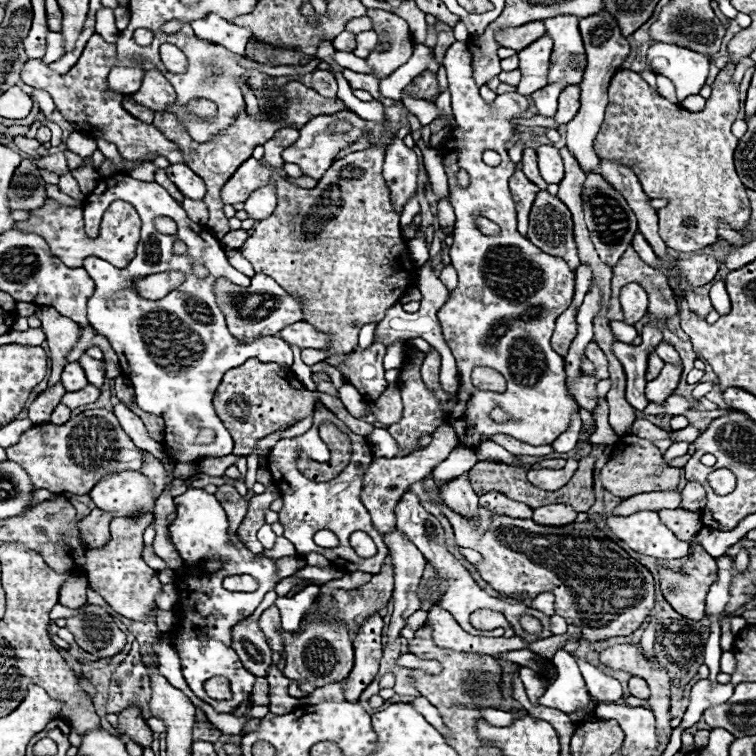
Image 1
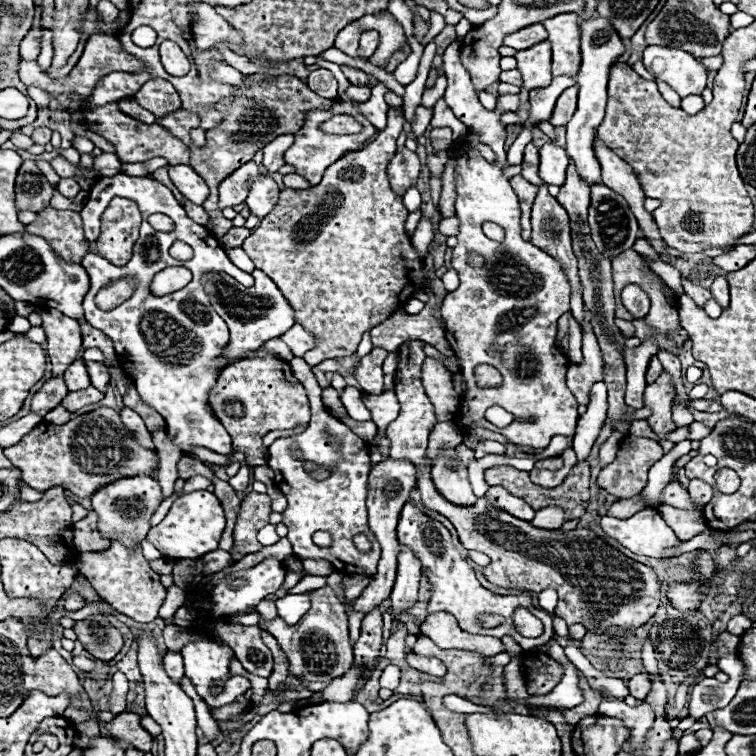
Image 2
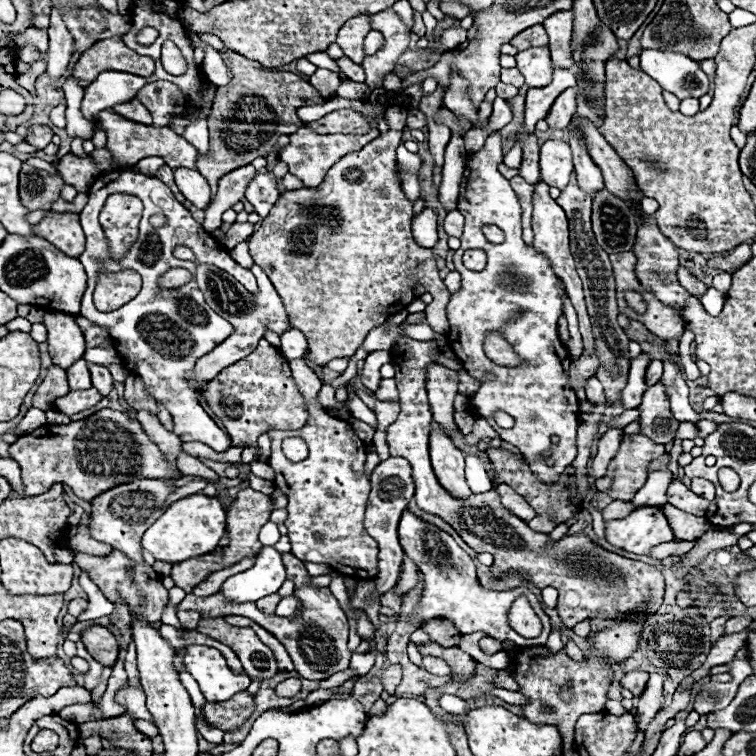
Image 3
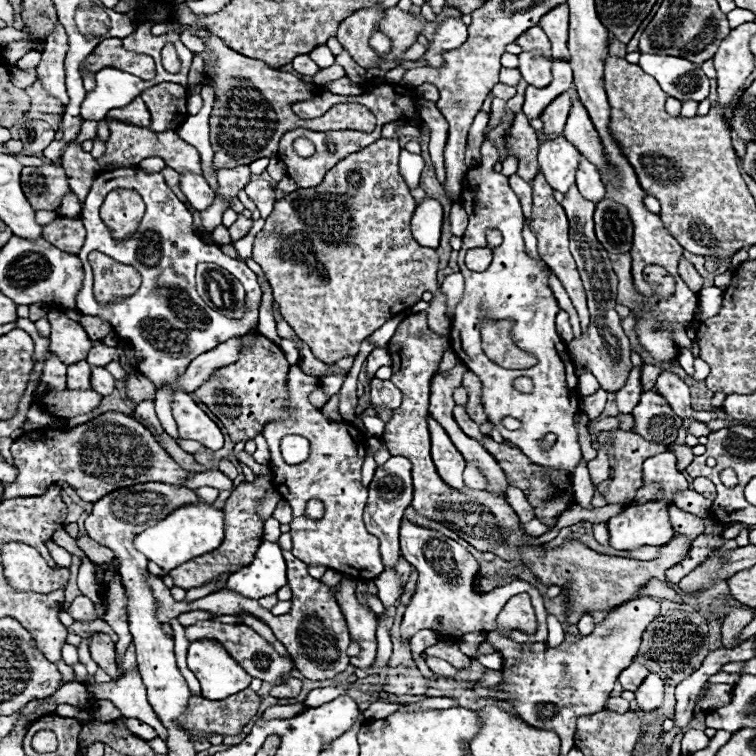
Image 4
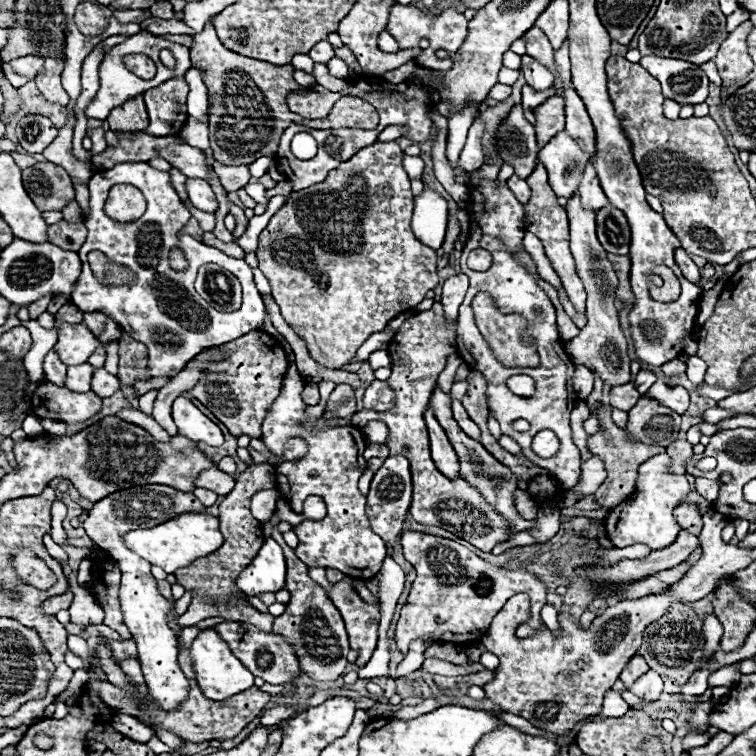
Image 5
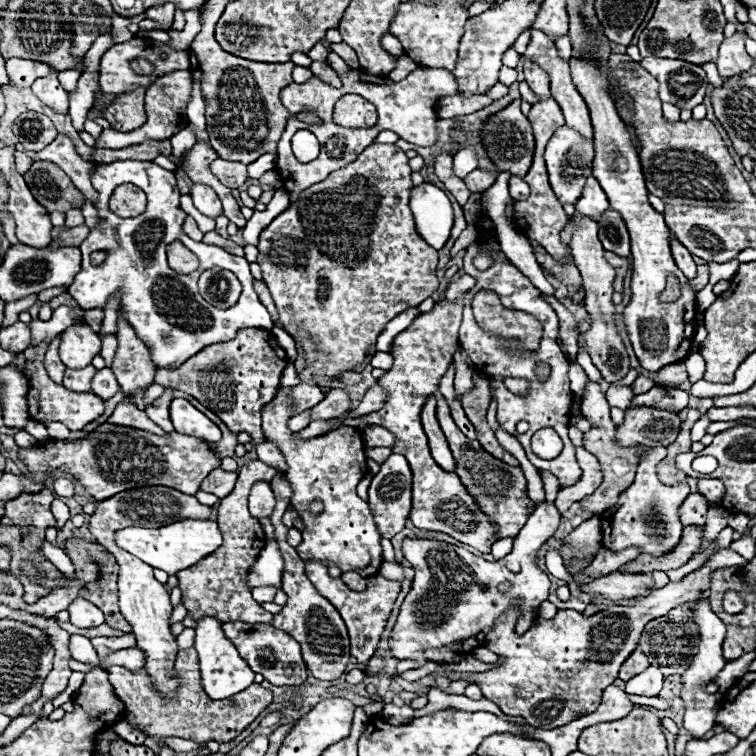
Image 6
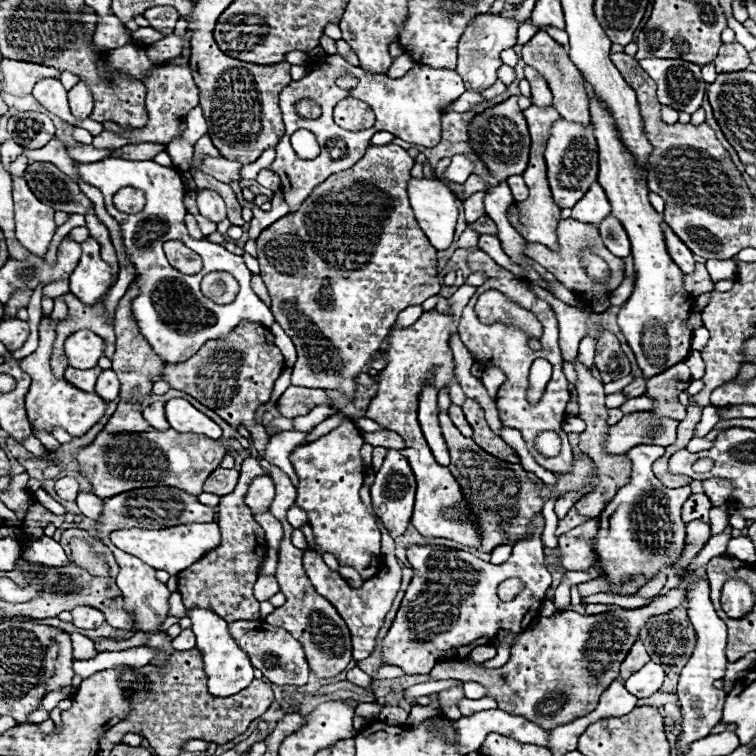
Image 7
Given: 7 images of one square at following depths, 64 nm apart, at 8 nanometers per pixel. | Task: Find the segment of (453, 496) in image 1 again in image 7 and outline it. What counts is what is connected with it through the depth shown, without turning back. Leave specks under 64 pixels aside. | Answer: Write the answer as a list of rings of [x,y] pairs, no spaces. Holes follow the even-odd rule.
[[[432,384],[424,386],[420,392],[420,400],[418,400],[418,420],[424,432],[424,438],[428,440],[428,446],[434,454],[434,458],[442,464],[448,466],[450,464],[450,456],[446,450],[446,442],[442,438],[440,432],[440,424],[438,424],[438,388],[434,388]]]

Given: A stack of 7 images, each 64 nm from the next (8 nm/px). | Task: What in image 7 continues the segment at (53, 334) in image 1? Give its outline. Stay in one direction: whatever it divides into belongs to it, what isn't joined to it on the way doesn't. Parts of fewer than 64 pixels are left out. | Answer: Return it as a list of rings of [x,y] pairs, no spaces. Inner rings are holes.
[[[78,330],[68,336],[64,348],[68,364],[78,370],[86,370],[98,364],[98,360],[104,356],[106,344],[98,334],[90,330]]]

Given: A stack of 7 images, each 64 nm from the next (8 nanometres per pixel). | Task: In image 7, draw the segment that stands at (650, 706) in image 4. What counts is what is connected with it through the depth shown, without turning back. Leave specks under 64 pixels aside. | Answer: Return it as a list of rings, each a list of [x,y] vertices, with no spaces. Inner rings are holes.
[[[648,662],[644,668],[640,668],[638,672],[634,672],[628,680],[626,680],[626,688],[628,692],[632,692],[634,696],[638,698],[644,698],[644,696],[650,696],[654,694],[662,682],[664,682],[664,670],[662,670],[662,664],[658,662]]]

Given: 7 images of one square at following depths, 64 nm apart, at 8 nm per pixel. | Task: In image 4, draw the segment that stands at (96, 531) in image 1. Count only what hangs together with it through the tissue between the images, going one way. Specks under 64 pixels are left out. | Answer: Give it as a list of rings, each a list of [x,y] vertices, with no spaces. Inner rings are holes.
[[[88,536],[78,538],[78,540],[76,540],[76,544],[78,544],[78,548],[80,548],[80,550],[84,550],[84,552],[86,552],[86,556],[88,556],[94,564],[106,564],[106,562],[110,562],[110,560],[114,558],[114,554],[110,552],[110,548],[100,546],[98,542],[90,540]]]

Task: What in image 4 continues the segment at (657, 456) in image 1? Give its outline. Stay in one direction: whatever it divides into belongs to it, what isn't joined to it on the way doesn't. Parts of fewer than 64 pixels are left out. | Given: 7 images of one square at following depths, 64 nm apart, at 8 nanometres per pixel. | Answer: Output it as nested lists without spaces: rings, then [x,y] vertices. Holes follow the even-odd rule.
[[[610,430],[612,432],[612,446],[606,446],[608,460],[610,460],[610,478],[600,482],[596,490],[606,498],[608,504],[628,504],[634,500],[636,490],[642,486],[642,464],[646,458],[666,452],[666,446],[662,444],[652,444],[640,438],[634,432],[620,432],[620,430]]]

